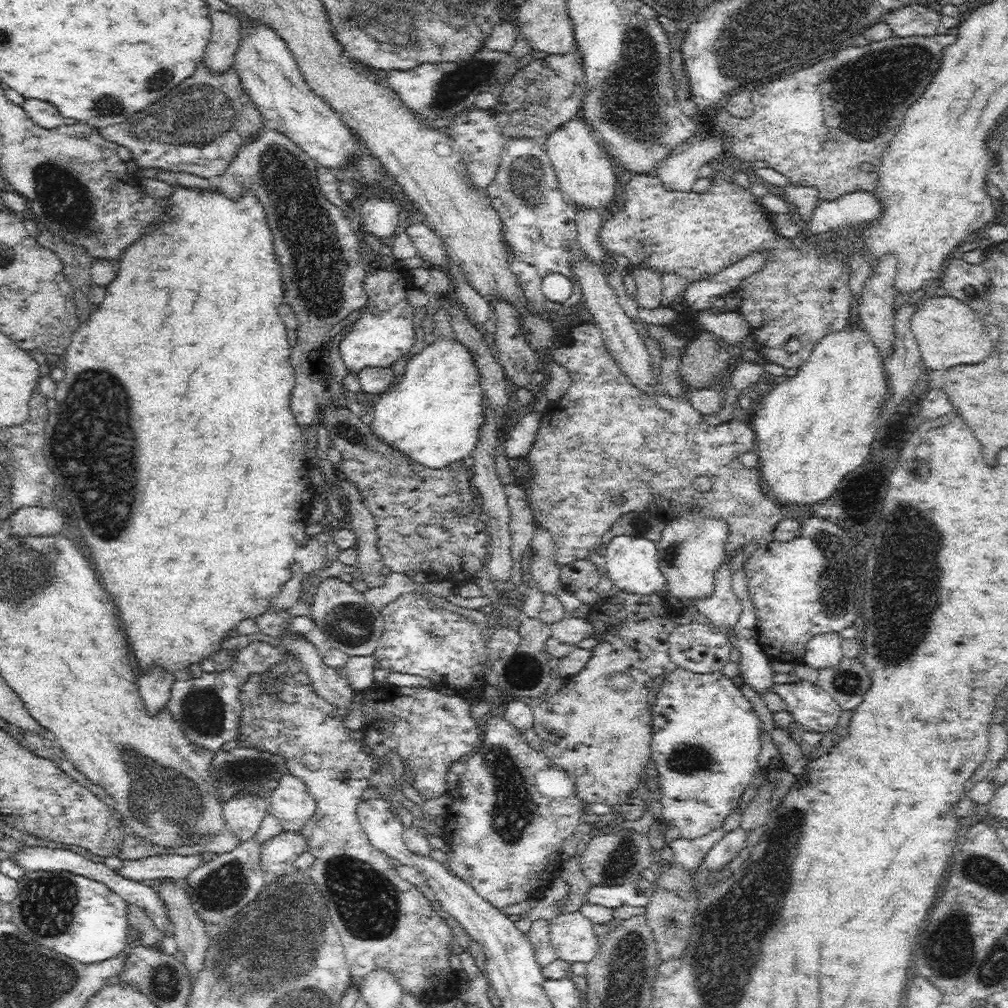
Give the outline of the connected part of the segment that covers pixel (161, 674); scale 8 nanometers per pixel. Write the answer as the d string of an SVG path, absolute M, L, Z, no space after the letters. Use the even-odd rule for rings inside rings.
M152 668L148 674L144 672L138 678L137 685L140 688L140 696L150 714L167 708L174 681L172 673L163 668Z

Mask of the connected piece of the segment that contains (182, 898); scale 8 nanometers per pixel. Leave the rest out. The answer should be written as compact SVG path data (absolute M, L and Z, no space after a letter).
M162 880L160 897L169 913L170 936L177 942L177 950L183 952L185 960L182 963L188 967L188 975L193 982L197 972L202 970L211 938L181 882Z

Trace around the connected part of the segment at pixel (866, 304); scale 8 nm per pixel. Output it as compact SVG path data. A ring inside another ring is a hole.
M886 252L873 267L872 276L866 280L862 296L855 302L858 306L859 321L863 329L870 335L873 343L881 352L881 357L888 358L892 354L892 342L894 342L894 299L896 296L895 280L897 279L897 257L893 252Z

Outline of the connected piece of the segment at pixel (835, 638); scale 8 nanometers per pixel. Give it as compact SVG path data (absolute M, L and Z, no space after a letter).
M836 632L816 634L806 644L805 664L816 669L838 667L843 660L842 637Z

